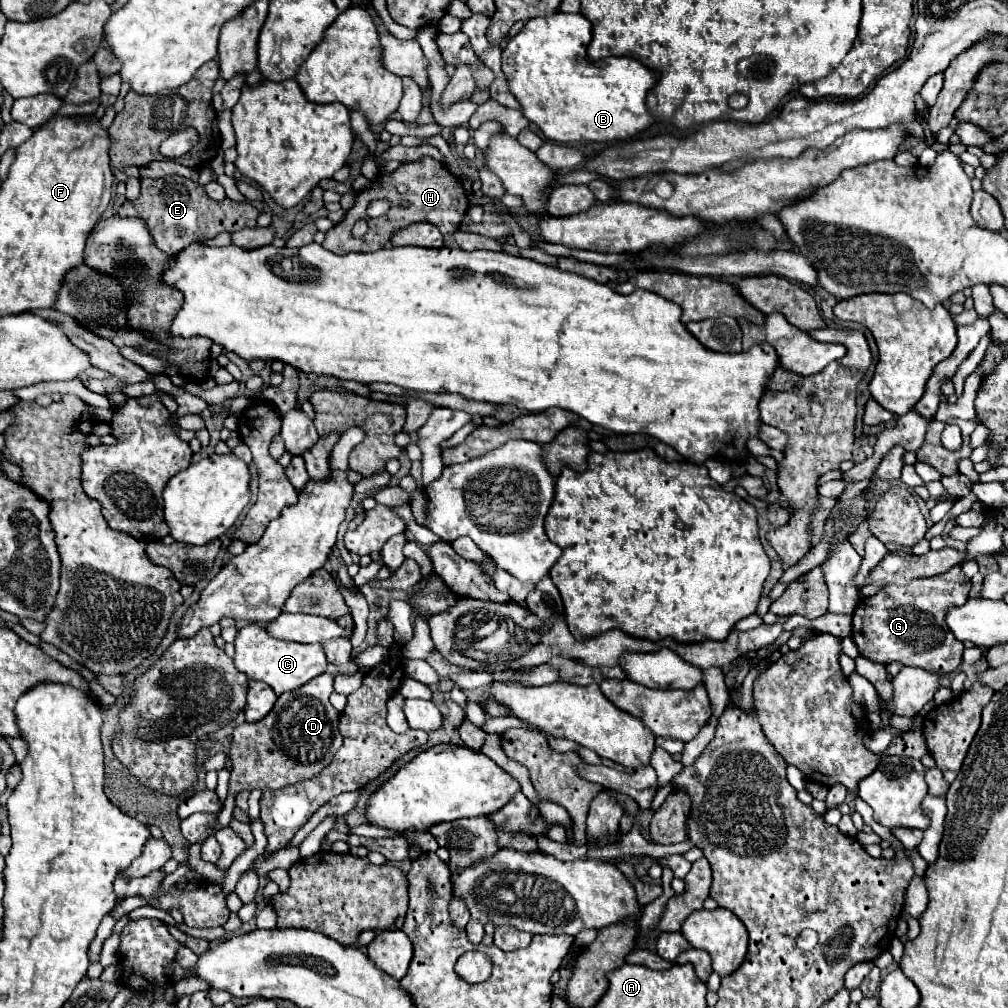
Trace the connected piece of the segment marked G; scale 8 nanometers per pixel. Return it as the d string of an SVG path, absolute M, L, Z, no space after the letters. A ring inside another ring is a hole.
M951 568L943 576L919 578L907 586L887 584L877 594L863 598L853 612L853 642L859 654L877 664L901 662L903 666L915 666L929 672L949 674L957 670L963 656L963 642L959 642L949 630L933 630L933 612L947 612L947 608L967 602L971 582L961 568Z

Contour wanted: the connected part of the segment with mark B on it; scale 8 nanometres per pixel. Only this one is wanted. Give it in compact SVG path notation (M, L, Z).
M555 12L553 16L533 18L525 22L521 32L509 40L503 50L503 72L509 82L509 90L521 102L523 114L535 122L551 142L611 142L629 140L635 134L649 128L655 120L647 112L645 98L657 84L659 76L655 70L639 64L629 57L608 57L603 60L589 60L587 48L591 44L591 22L581 14Z

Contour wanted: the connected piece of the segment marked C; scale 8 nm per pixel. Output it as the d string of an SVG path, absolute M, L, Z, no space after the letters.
M247 624L235 636L235 668L247 674L249 680L261 680L273 688L277 696L293 692L295 688L307 684L315 676L323 674L327 668L327 656L321 644L295 644L287 640L273 638L265 626Z

